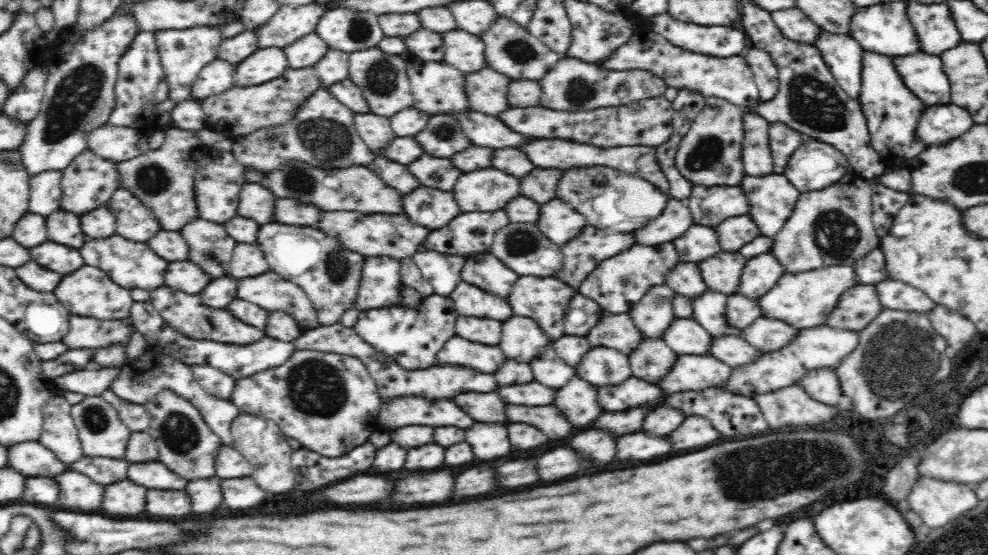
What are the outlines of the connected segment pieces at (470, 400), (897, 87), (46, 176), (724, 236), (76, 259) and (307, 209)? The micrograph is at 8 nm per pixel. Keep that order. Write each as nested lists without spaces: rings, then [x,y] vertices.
[[[496,392],[458,394],[454,402],[476,422],[504,422],[504,402]]]
[[[865,51],[861,65],[863,66],[861,91],[856,99],[862,105],[862,112],[867,120],[872,148],[888,163],[899,160],[907,163],[927,148],[917,137],[918,119],[921,118],[924,108],[927,106],[903,83],[891,57]]]
[[[47,170],[29,178],[29,211],[47,217],[61,208],[62,170]]]
[[[734,216],[730,220],[724,220],[716,226],[716,232],[721,250],[730,252],[736,252],[744,244],[762,236],[758,232],[758,226],[750,220],[750,216]]]
[[[46,241],[38,248],[32,248],[30,258],[42,264],[44,268],[50,268],[52,272],[61,275],[70,274],[85,265],[79,249],[66,248],[52,241]]]
[[[280,198],[274,202],[273,220],[280,224],[316,228],[321,214],[322,210],[318,207],[298,203],[296,200]]]

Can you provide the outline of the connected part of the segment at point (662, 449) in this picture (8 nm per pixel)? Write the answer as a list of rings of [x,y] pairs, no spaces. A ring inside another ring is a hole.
[[[634,432],[618,438],[620,460],[654,460],[672,452],[672,442],[668,436],[650,436],[644,432]]]

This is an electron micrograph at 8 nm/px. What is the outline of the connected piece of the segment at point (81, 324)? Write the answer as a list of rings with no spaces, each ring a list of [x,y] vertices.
[[[71,314],[69,331],[62,338],[62,342],[69,348],[90,348],[123,344],[128,346],[132,330],[131,317],[116,320],[100,320],[84,315]]]

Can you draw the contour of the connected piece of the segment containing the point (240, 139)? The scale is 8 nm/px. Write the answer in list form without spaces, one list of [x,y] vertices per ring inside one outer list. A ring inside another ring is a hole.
[[[326,88],[318,89],[298,107],[297,113],[288,123],[261,128],[248,135],[232,136],[231,152],[245,168],[262,171],[264,174],[270,174],[292,161],[326,170],[350,166],[368,167],[376,154],[358,134],[354,126],[354,115],[353,110],[336,100]]]

